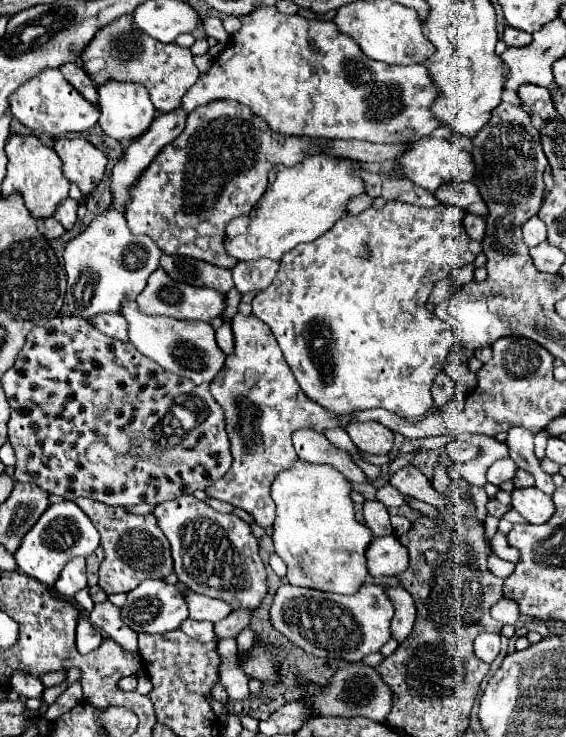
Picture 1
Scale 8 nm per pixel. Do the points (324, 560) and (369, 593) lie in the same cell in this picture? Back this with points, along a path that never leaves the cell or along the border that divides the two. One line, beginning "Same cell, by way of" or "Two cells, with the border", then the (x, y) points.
Two cells, with the border (286, 582), (297, 587), (308, 587), (318, 589), (319, 591), (350, 595), (356, 593), (362, 584), (369, 581)

